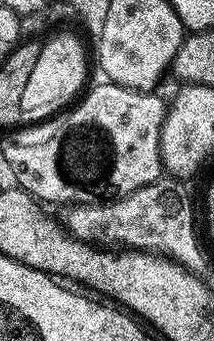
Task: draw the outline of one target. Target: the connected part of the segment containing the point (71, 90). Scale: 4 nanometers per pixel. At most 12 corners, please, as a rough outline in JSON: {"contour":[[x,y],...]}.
{"contour":[[80,36],[44,39],[21,122],[52,118],[86,89]]}

